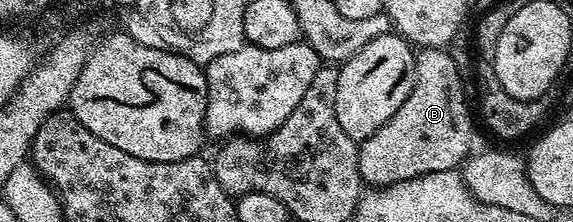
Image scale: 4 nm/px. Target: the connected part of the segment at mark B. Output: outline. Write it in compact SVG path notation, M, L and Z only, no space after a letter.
M421 48L416 51L413 63L413 83L411 84L411 92L407 96L407 100L403 100L403 104L399 104L395 116L391 116L391 120L387 120L387 124L380 126L370 138L364 139L360 143L357 159L359 160L359 172L361 173L362 183L368 184L373 188L394 186L397 182L406 182L412 178L422 178L423 175L430 174L431 172L457 170L464 163L467 155L470 153L469 145L473 142L473 118L469 115L468 104L465 103L465 86L461 83L461 70L457 67L456 60L448 54L449 52L445 48Z

